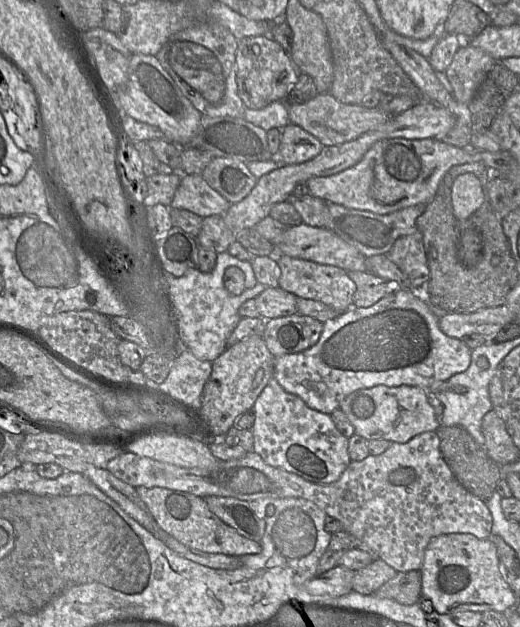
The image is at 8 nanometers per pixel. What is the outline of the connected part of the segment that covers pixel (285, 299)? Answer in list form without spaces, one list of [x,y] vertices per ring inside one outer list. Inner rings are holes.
[[[268,287],[255,298],[255,302],[260,317],[268,320],[296,314],[296,298],[281,287]]]

